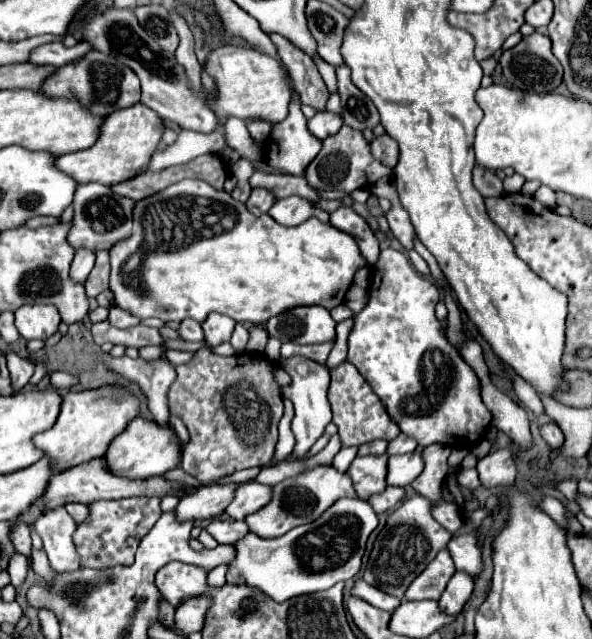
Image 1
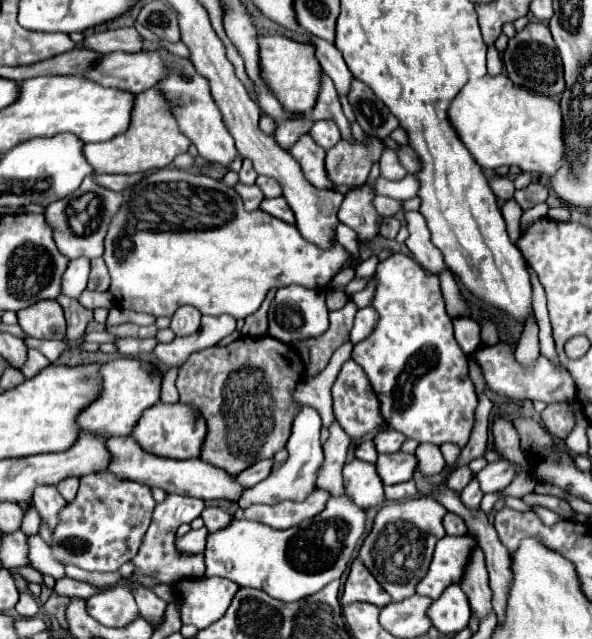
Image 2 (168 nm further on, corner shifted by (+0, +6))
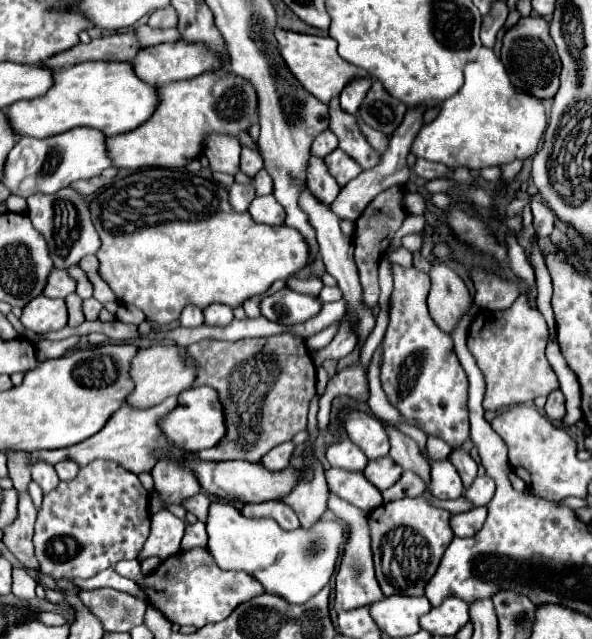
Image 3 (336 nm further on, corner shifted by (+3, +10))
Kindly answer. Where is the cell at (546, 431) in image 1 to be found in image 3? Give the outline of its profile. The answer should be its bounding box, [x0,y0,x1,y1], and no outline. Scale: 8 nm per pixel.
[544,389,566,421]

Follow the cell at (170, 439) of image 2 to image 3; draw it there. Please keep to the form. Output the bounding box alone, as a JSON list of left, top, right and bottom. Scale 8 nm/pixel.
[160,387,224,451]

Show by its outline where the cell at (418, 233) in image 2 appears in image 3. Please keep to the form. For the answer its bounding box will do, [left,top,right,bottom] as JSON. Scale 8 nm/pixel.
[428,261,472,333]

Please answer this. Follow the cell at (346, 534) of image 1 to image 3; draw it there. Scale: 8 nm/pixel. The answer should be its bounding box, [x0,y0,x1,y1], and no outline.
[208,501,346,605]

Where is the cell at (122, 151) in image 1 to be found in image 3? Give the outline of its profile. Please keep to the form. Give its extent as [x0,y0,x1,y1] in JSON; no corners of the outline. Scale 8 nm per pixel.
[108,73,258,169]

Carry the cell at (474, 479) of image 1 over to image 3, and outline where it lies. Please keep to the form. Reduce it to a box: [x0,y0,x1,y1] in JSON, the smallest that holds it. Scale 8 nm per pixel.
[428,459,462,499]

